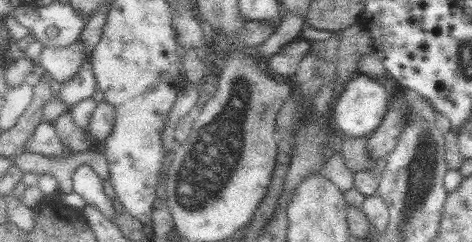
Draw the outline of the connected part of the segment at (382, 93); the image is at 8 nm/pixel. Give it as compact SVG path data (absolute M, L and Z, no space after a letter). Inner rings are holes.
M361 74L338 91L331 109L331 121L349 138L368 137L382 123L390 100L384 85L379 85L372 77Z

